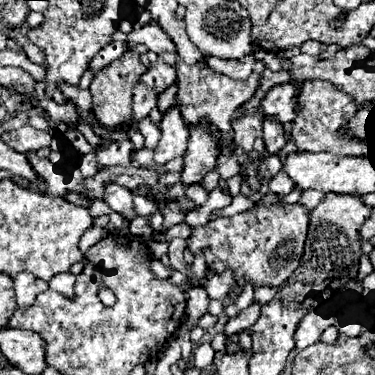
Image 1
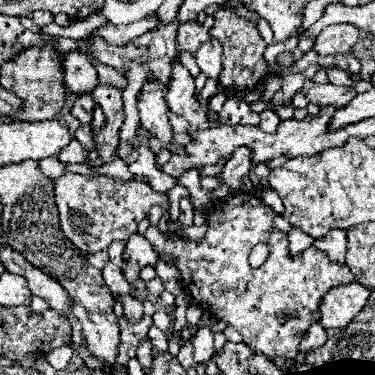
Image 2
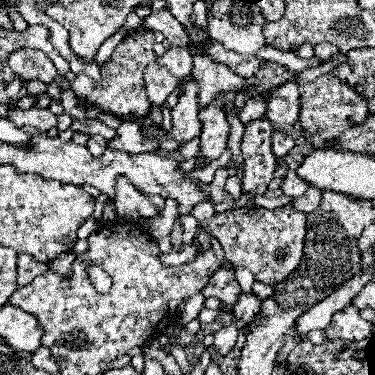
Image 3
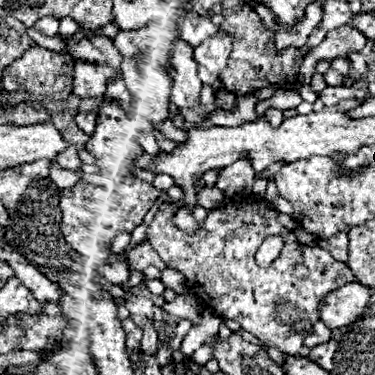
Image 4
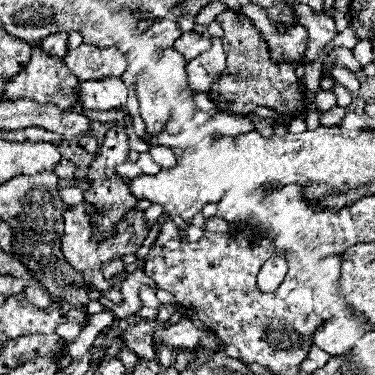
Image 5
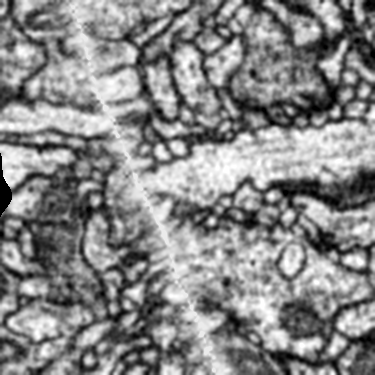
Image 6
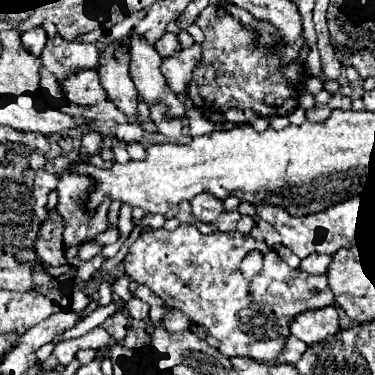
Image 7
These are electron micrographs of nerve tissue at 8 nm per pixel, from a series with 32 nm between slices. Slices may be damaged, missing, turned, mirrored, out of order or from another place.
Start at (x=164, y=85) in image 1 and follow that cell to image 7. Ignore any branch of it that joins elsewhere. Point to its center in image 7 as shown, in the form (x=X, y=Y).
(x=167, y=46)

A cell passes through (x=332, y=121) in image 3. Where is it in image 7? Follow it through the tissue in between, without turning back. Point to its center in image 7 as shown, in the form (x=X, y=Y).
(x=17, y=70)

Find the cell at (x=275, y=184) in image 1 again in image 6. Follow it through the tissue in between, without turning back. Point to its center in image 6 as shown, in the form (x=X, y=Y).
(x=83, y=169)

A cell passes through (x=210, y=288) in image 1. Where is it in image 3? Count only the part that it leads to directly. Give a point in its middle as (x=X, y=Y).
(x=224, y=287)

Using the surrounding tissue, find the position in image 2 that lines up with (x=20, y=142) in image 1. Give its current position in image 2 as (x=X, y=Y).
(x=336, y=97)

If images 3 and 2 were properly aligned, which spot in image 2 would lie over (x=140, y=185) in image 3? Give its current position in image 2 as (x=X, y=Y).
(x=223, y=158)

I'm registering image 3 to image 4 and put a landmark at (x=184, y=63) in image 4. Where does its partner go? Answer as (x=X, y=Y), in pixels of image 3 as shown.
(x=189, y=93)

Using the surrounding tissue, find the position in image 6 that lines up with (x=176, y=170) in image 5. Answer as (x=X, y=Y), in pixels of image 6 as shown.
(x=193, y=159)

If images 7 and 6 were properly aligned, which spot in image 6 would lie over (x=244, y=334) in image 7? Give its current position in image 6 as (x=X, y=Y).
(x=286, y=329)

